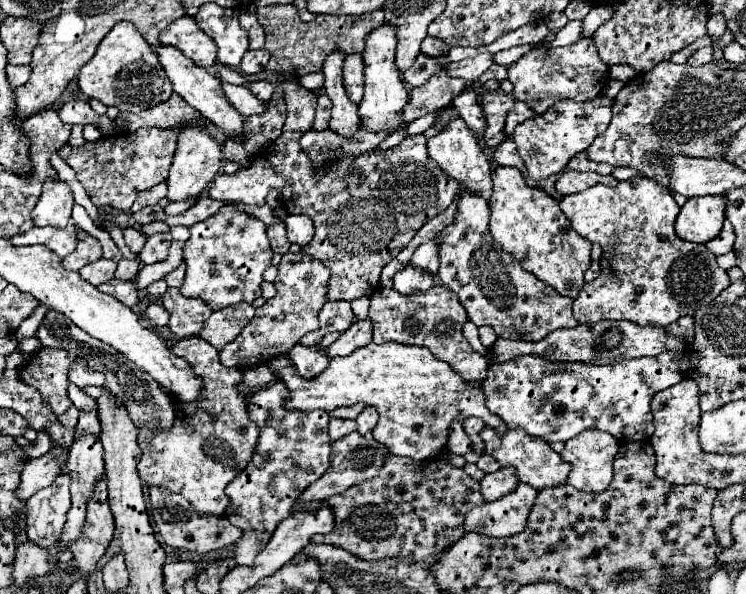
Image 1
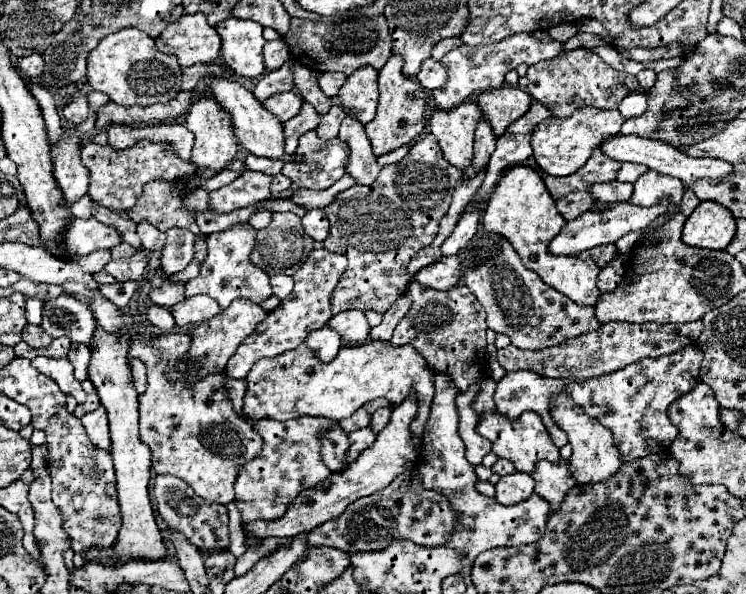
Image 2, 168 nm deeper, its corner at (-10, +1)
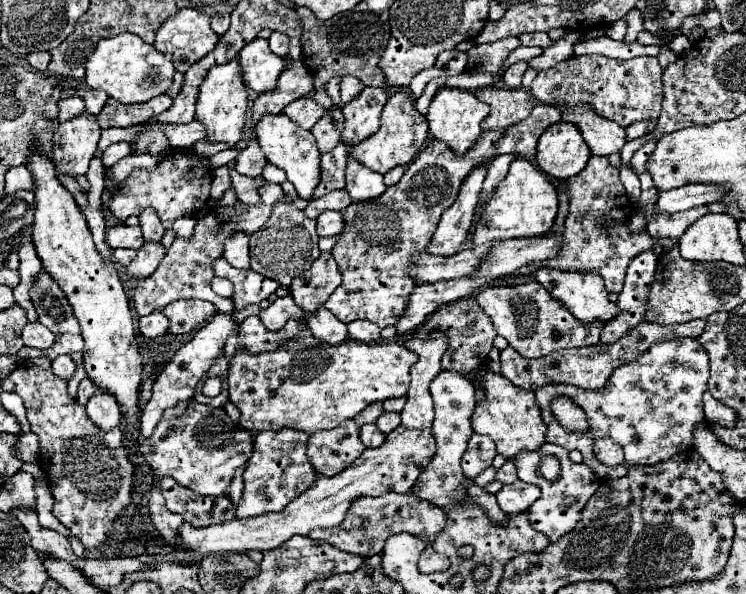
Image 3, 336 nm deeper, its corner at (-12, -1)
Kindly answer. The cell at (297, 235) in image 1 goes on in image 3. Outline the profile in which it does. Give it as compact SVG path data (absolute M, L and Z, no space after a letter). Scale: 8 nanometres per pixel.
M338 211L322 213L316 219L318 237L334 237L334 235L338 235L342 231L342 227L344 227L344 221L342 221L342 215Z

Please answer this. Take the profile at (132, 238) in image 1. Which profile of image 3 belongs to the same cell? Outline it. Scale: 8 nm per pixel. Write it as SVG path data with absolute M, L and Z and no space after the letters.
M146 209L140 215L140 229L144 233L144 241L152 241L152 243L160 243L162 235L164 235L164 227L156 215L154 209Z

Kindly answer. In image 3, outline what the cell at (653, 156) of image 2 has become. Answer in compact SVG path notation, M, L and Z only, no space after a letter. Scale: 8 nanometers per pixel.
M590 107L568 109L566 113L562 113L562 121L570 121L578 125L592 155L608 157L620 153L622 147L626 145L626 131L614 121L598 117Z

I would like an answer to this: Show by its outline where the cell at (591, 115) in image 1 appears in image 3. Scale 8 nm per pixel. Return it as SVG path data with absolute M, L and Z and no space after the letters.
M560 121L540 135L536 161L546 175L554 179L574 177L586 167L588 159L590 149L576 125Z

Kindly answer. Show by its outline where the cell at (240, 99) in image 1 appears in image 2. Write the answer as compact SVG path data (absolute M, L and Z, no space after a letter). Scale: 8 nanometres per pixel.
M290 91L290 93L282 93L282 95L274 95L274 97L266 99L264 107L268 111L274 111L274 115L278 115L286 123L288 119L292 119L292 117L296 117L300 113L302 103L304 101L300 99L300 95Z

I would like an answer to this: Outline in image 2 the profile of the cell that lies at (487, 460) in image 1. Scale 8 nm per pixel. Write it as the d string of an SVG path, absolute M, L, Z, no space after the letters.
M498 459L498 461L494 463L492 471L498 473L500 477L504 477L504 475L512 475L512 473L516 473L516 467L514 467L508 459Z

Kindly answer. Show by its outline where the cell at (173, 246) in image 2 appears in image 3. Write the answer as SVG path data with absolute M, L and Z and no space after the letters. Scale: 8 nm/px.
M180 217L180 219L176 219L176 223L174 223L172 229L174 229L176 237L188 239L188 237L192 237L194 225L196 225L196 217Z

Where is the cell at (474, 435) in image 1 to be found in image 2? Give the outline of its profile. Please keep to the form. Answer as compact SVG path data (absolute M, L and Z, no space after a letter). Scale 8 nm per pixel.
M416 281L410 283L406 295L410 295L412 299L412 309L398 323L390 343L396 347L410 343L430 363L430 367L434 367L436 371L446 369L454 377L454 383L460 391L466 391L470 383L478 383L480 393L474 401L474 409L480 413L480 417L486 409L494 409L492 395L496 383L490 377L486 377L486 311L478 303L478 299L464 285L458 285L450 291L436 291Z

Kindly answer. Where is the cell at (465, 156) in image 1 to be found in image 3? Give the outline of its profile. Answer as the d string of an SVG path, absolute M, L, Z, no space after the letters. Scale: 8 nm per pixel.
M440 89L434 97L434 101L430 103L428 109L428 125L430 125L430 133L434 139L444 141L456 155L464 155L480 137L482 133L482 119L488 115L488 105L482 103L480 99L476 99L472 93L468 91L460 91L460 89Z

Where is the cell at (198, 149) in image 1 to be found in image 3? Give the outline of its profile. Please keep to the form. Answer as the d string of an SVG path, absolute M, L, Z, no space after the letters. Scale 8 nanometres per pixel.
M232 59L226 65L212 67L206 79L200 85L200 95L196 101L196 121L200 121L206 127L206 141L210 143L228 143L230 149L234 149L244 133L244 121L246 121L246 87L240 75L238 59Z

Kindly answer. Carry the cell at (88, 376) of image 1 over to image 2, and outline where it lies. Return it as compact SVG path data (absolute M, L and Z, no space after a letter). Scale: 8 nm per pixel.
M72 343L70 345L70 351L68 351L68 361L74 365L74 375L76 379L86 379L86 367L88 367L88 361L90 361L90 347L84 345L84 343Z

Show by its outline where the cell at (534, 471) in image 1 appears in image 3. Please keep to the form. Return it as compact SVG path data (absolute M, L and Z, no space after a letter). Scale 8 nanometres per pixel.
M492 371L484 375L482 383L486 389L486 399L482 403L476 403L472 415L472 429L480 435L490 437L504 459L512 459L520 451L540 449L546 443L546 425L540 417L540 409L536 405L534 393L512 385L506 377Z

